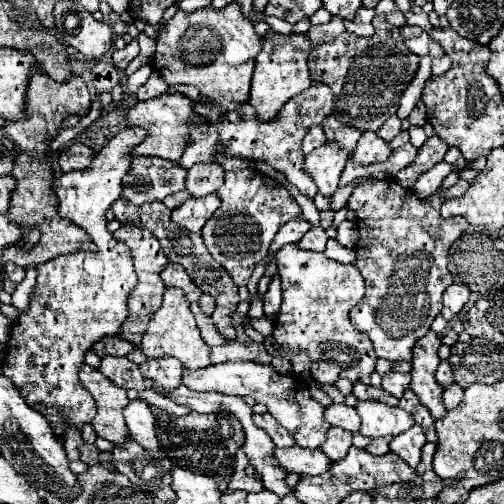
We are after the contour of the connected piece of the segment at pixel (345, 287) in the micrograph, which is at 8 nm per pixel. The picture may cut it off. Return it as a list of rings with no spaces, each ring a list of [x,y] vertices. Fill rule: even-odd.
[[[296,244],[282,246],[276,252],[276,264],[282,280],[282,306],[274,318],[274,332],[272,332],[272,338],[276,340],[276,344],[292,354],[306,352],[312,360],[310,376],[318,382],[332,384],[338,378],[348,378],[352,382],[360,380],[364,384],[370,384],[370,374],[376,364],[372,342],[366,334],[358,332],[348,318],[348,312],[352,310],[352,306],[356,306],[356,302],[360,302],[364,296],[364,280],[358,268],[354,264],[340,264],[318,252],[306,252]]]

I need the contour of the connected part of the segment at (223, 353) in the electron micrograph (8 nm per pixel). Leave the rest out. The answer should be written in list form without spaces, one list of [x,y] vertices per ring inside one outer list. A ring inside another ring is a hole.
[[[226,342],[220,346],[210,348],[210,362],[212,364],[222,364],[222,362],[232,362],[232,360],[252,360],[252,350],[240,342]]]

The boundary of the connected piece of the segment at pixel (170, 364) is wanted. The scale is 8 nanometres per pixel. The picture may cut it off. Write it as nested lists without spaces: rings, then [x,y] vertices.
[[[160,356],[156,360],[146,360],[140,370],[146,378],[152,378],[160,386],[160,388],[154,388],[156,392],[170,392],[172,388],[182,384],[182,366],[172,356]]]

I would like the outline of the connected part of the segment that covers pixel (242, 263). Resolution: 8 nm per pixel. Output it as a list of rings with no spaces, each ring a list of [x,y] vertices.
[[[256,168],[226,172],[226,180],[216,190],[216,196],[220,196],[222,204],[202,228],[202,238],[212,258],[226,268],[234,284],[240,288],[248,284],[252,268],[266,256],[280,226],[296,218],[302,210],[282,184]]]

